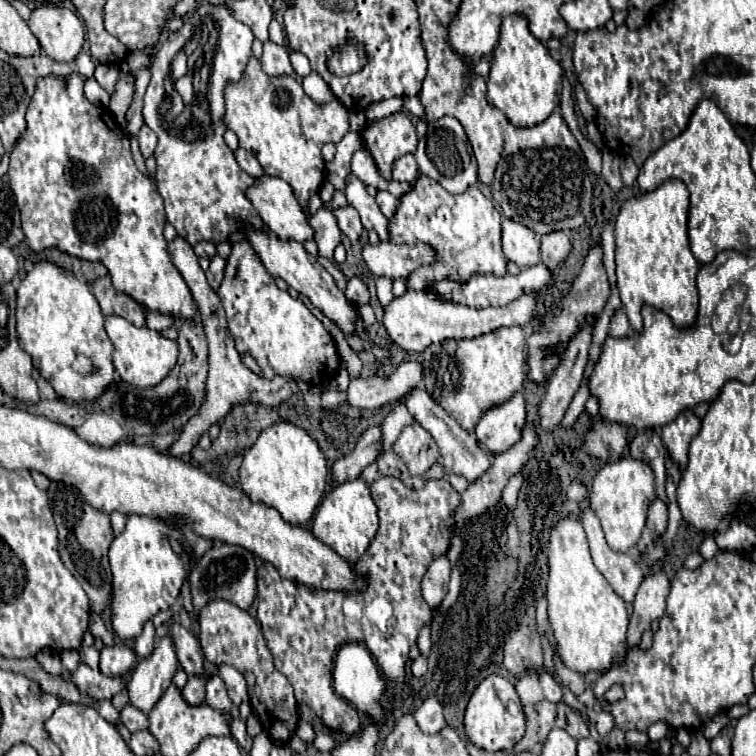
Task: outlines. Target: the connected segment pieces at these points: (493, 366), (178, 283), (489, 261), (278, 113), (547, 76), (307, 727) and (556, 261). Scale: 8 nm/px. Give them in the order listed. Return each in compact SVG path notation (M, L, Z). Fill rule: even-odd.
M505 327L495 329L493 333L481 335L469 341L445 341L445 345L431 345L423 351L423 365L425 365L425 389L429 395L451 415L465 431L473 431L477 421L487 413L491 407L497 407L511 399L517 391L523 389L525 379L525 331L521 327Z
M71 73L67 79L53 75L41 77L37 79L35 93L25 111L27 129L17 139L9 163L9 187L21 211L25 239L35 253L55 247L73 257L103 263L111 273L113 287L129 295L149 313L195 321L197 305L181 273L173 267L167 253L167 241L163 239L163 225L167 219L161 195L155 183L137 169L125 131L113 121L109 109L93 105L83 95L83 83L85 81L77 73Z
M421 175L417 185L401 197L397 211L389 221L389 241L395 245L427 243L435 251L435 263L421 265L409 273L409 291L431 291L433 285L443 279L465 285L473 275L493 273L495 277L503 277L507 273L507 261L501 251L501 215L493 201L477 187L453 195L437 181Z
M255 57L249 59L243 77L225 87L225 107L225 125L237 135L239 147L253 151L267 175L287 181L301 207L305 207L325 179L321 147L335 141L335 137L339 137L339 141L345 137L349 131L349 111L337 99L317 105L305 95L295 77L269 77Z
M513 15L503 19L499 43L493 49L491 73L487 77L489 105L497 107L515 127L539 125L559 105L561 75L561 65L549 55L545 45L531 35L525 17Z
M299 721L297 729L295 729L295 735L299 735L305 743L313 743L313 741L315 741L315 737L317 737L315 729L313 729L313 727L311 727L311 723L307 723L307 721Z
M557 231L557 233L543 235L543 239L541 239L541 261L545 265L549 265L551 269L561 265L567 259L569 251L571 251L571 241L569 241L567 233Z

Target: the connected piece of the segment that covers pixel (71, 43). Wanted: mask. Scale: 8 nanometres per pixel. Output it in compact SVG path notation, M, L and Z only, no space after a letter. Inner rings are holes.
M51 3L33 9L29 27L43 51L55 61L71 63L85 41L85 29L79 17L73 11Z

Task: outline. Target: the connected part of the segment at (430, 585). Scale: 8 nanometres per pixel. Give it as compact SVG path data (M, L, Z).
M447 555L435 557L433 563L429 565L425 577L423 577L423 599L435 607L443 601L443 597L447 595L447 585L449 585L449 577L451 577L451 561L447 559Z

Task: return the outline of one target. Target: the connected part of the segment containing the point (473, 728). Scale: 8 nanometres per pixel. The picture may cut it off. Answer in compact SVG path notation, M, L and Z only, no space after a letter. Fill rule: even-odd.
M487 677L471 695L467 711L465 711L465 733L475 747L485 751L505 751L513 749L517 741L521 741L526 730L526 721L518 694L511 681L505 677Z

